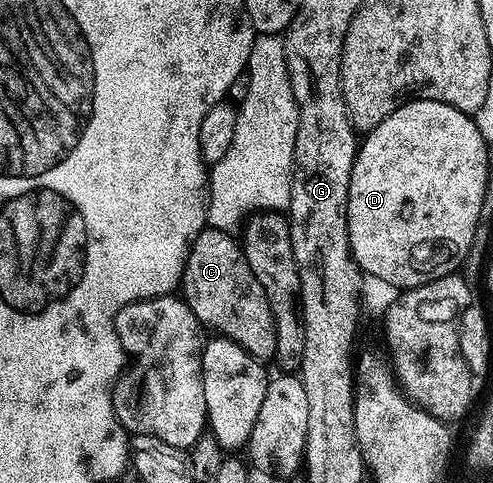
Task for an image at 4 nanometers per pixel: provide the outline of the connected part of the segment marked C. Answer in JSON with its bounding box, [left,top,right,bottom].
[180,230,276,359]

